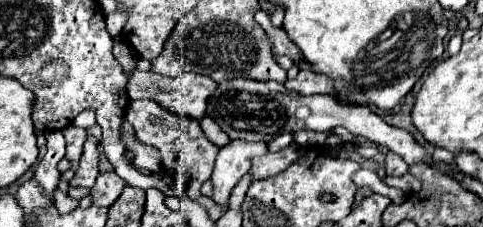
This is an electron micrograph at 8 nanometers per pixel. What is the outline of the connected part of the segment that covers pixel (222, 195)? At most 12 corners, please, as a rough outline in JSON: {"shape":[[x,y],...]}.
{"shape":[[231,141],[217,155],[211,199],[227,207],[233,187],[265,155],[263,143]]}

